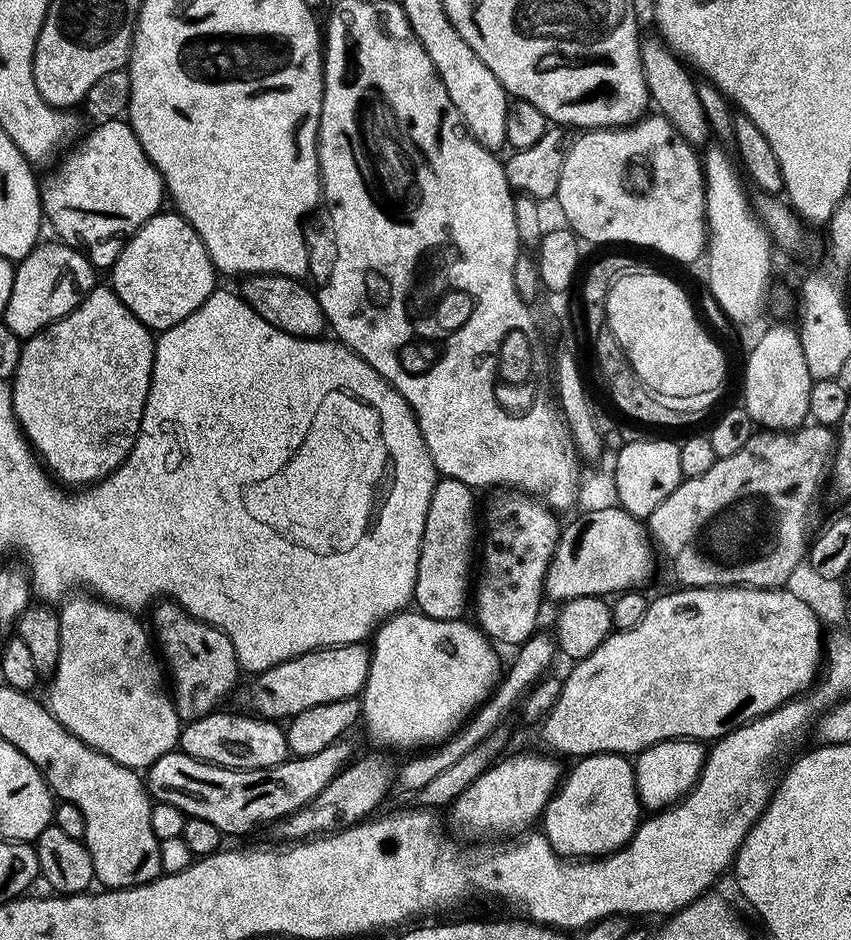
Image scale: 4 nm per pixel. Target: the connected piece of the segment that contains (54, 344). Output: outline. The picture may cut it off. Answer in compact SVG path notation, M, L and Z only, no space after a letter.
M101 286L94 287L84 301L73 309L68 316L55 320L53 324L37 332L36 335L27 337L26 343L20 350L18 370L10 381L12 412L15 413L16 420L23 429L27 440L38 453L43 467L53 477L61 476L68 484L80 484L76 486L95 486L107 478L120 463L127 460L130 450L136 445L136 439L142 426L142 414L144 413L146 398L152 381L155 353L156 346L153 333L142 322L138 322L138 318L134 318L134 314L130 314L130 310L126 310L122 298L118 298L118 294L110 286L104 286L104 288L101 288Z

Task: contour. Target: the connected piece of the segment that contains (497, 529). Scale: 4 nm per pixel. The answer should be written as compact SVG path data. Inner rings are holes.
M500 494L500 497L484 512L482 524L482 544L484 553L478 556L480 577L474 580L474 608L476 604L475 623L489 640L500 644L519 646L525 644L538 631L536 624L540 620L540 600L545 599L544 579L546 570L552 561L556 543L560 541L561 521L556 521L553 513L539 499L517 498L512 494Z

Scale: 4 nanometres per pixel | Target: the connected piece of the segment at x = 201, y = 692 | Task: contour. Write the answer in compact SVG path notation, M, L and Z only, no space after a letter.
M175 602L157 603L151 612L150 628L154 633L155 647L170 677L170 692L174 697L176 713L184 722L212 715L214 710L223 705L220 703L231 694L236 679L242 675L234 642L230 642L222 630L195 620L184 607Z

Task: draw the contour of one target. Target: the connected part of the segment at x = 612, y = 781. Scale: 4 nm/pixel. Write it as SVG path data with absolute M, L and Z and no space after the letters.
M600 752L596 756L586 756L575 761L572 769L567 769L555 796L544 807L542 831L548 837L550 846L560 858L599 858L611 856L623 848L640 827L642 805L636 796L636 769L627 755L614 752Z

